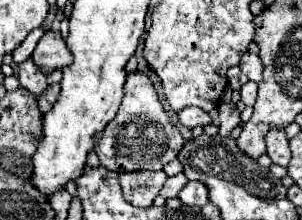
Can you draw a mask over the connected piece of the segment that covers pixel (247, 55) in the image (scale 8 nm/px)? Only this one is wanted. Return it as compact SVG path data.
M244 51L244 55L240 57L238 67L242 69L242 73L244 73L250 81L260 81L260 79L262 79L262 63L260 63L260 59L258 59L256 53Z

